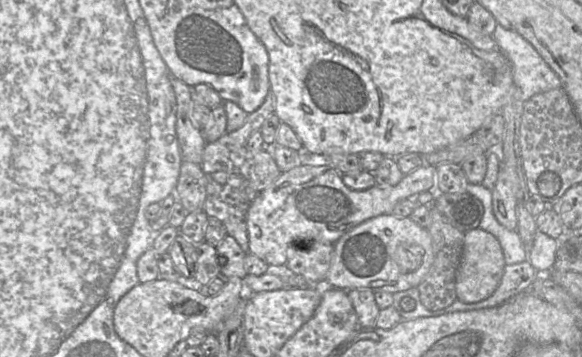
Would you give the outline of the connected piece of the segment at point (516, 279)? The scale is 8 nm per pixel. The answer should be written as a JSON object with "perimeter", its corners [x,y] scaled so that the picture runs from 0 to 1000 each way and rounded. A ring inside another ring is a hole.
{"perimeter":[[[907,725],[888,739],[869,739],[849,821],[818,849],[828,849],[828,863],[857,857],[895,818],[911,815],[909,807],[923,770],[923,759]]]}

